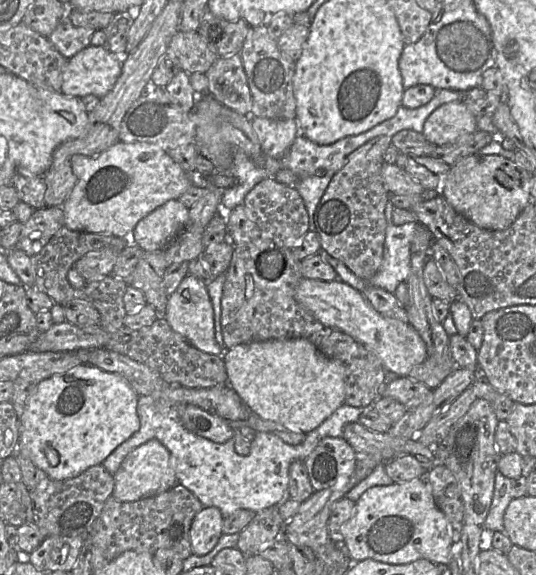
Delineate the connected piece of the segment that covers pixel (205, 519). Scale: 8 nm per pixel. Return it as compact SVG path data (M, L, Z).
M204 507L193 519L190 542L193 554L205 555L218 543L222 533L223 515L216 507Z

